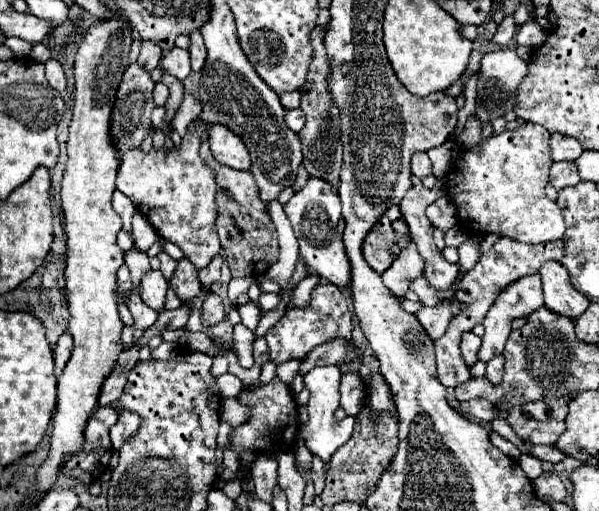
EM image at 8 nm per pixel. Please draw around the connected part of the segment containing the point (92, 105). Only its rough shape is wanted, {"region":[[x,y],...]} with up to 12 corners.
{"region":[[95,24],[75,56],[61,182],[73,354],[57,378],[49,490],[121,350],[125,262],[111,206],[115,90],[133,36]]}

